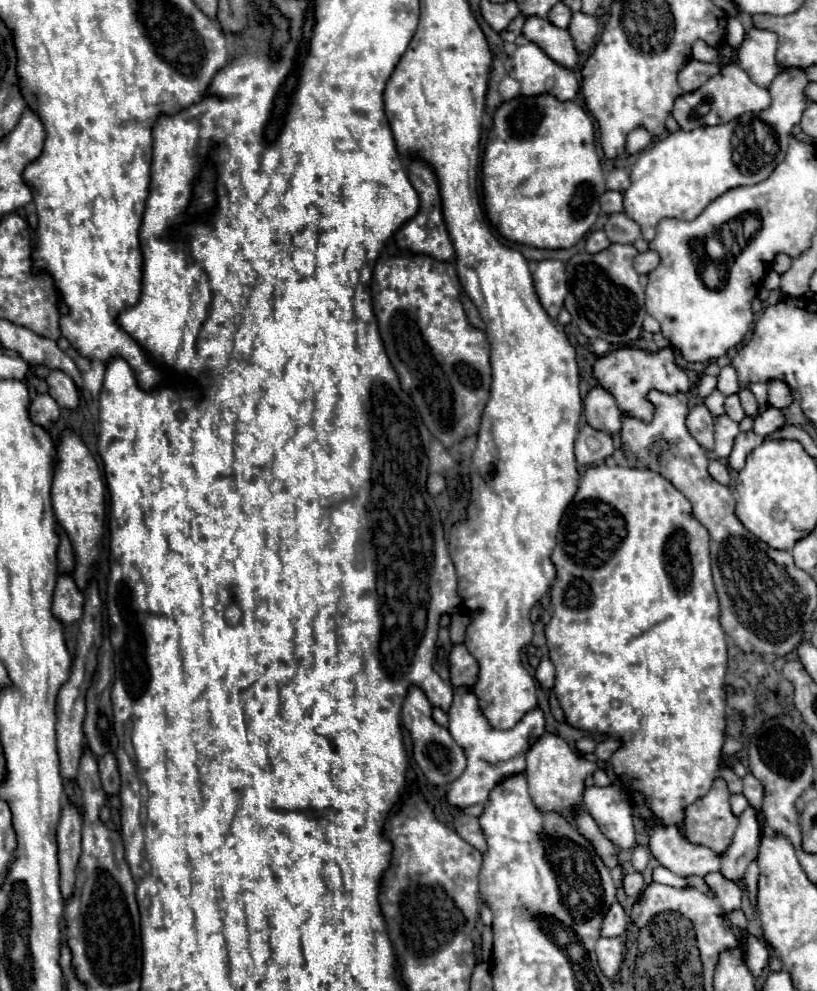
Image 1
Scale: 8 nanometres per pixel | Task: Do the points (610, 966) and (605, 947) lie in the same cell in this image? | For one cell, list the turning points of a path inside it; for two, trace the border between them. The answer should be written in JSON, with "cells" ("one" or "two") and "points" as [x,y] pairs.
{"cells":"one","points":[[606,957]]}

